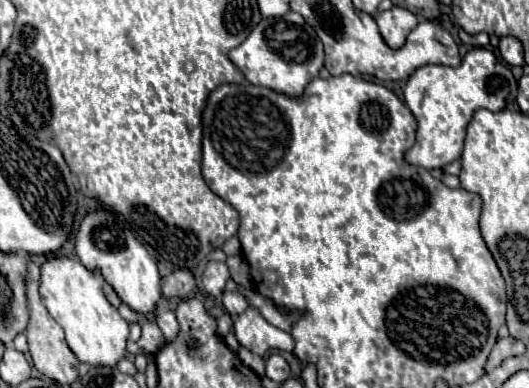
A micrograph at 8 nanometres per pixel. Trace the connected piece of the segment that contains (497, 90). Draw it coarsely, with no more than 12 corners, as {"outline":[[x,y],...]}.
{"outline":[[490,49],[460,67],[424,65],[404,99],[416,143],[404,161],[460,159],[476,109],[506,107],[510,85]]}

